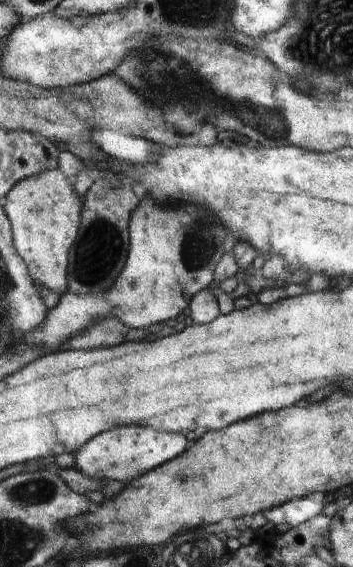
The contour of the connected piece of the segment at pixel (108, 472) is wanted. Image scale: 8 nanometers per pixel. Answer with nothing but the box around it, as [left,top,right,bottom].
[77,425,187,481]

